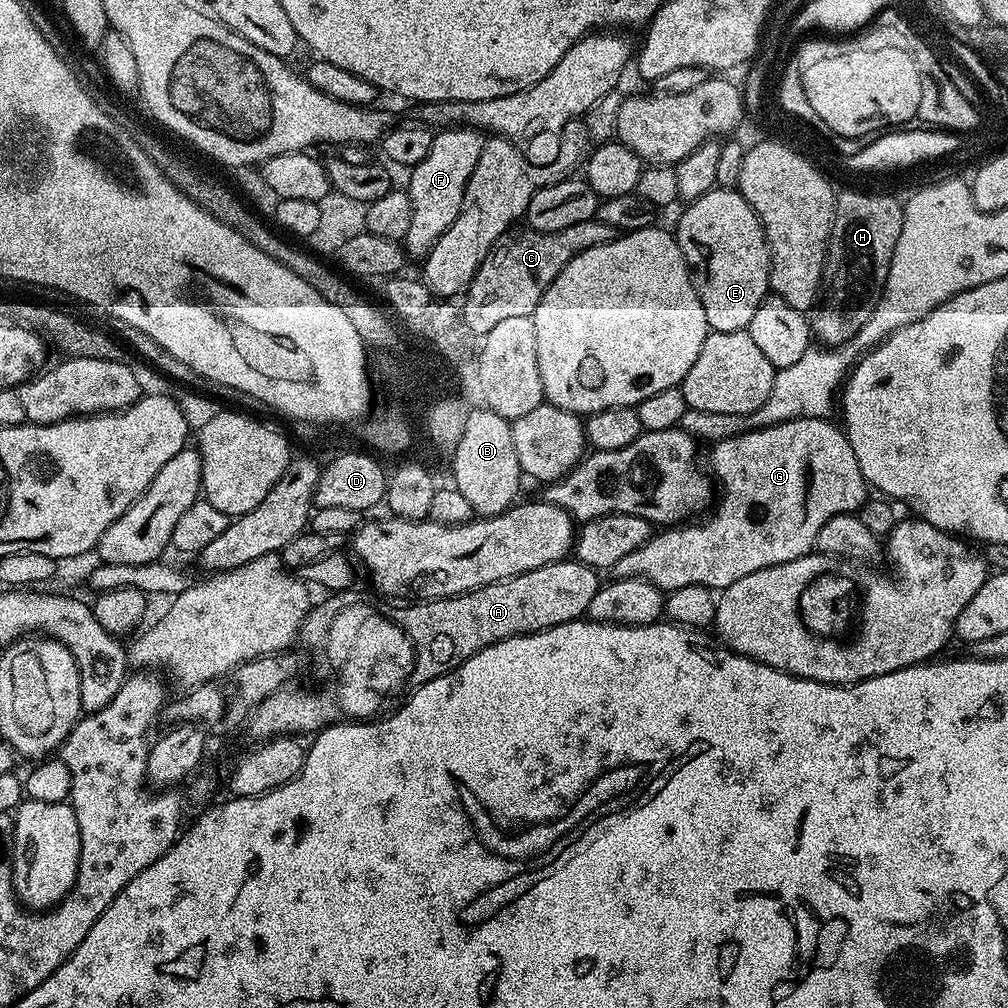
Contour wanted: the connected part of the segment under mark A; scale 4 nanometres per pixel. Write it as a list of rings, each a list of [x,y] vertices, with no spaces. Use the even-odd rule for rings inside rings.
[[[565,558],[538,566],[538,570],[519,572],[509,580],[499,580],[475,588],[473,592],[463,592],[460,596],[409,603],[409,608],[398,613],[398,619],[404,640],[414,642],[416,688],[454,670],[475,652],[494,642],[534,634],[581,619],[587,613],[594,594],[602,587],[602,580],[596,576],[599,576],[597,569],[589,564]]]

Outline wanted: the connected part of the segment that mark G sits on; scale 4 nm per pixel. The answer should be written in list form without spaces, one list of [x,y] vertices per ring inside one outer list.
[[[798,418],[715,441],[711,445],[711,475],[718,485],[718,499],[710,515],[704,518],[709,520],[701,519],[657,531],[642,546],[638,546],[638,550],[630,550],[626,558],[620,559],[611,568],[611,575],[618,580],[642,578],[658,586],[665,594],[691,584],[723,590],[738,582],[738,578],[754,574],[754,570],[807,556],[815,549],[818,530],[822,530],[830,518],[843,512],[859,513],[870,496],[870,485],[864,480],[858,458],[854,458],[854,450],[844,435],[843,427],[836,425],[835,428],[832,422],[828,418]]]

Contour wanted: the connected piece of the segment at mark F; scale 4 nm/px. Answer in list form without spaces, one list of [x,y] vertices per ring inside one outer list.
[[[453,126],[437,131],[430,142],[430,150],[422,162],[418,162],[407,173],[406,191],[412,209],[410,210],[410,228],[406,230],[402,247],[409,257],[423,258],[435,246],[438,238],[454,226],[458,210],[462,210],[462,198],[466,194],[466,182],[482,158],[485,133],[471,126]]]

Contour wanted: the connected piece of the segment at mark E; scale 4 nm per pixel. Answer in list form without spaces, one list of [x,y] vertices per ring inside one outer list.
[[[711,188],[696,200],[687,205],[688,208],[680,216],[674,227],[674,235],[682,254],[688,263],[688,271],[692,274],[692,285],[696,288],[698,298],[702,302],[702,310],[706,310],[706,322],[713,332],[743,332],[750,326],[750,318],[758,310],[765,296],[769,295],[768,239],[764,237],[764,227],[754,214],[750,202],[746,202],[736,188]]]

